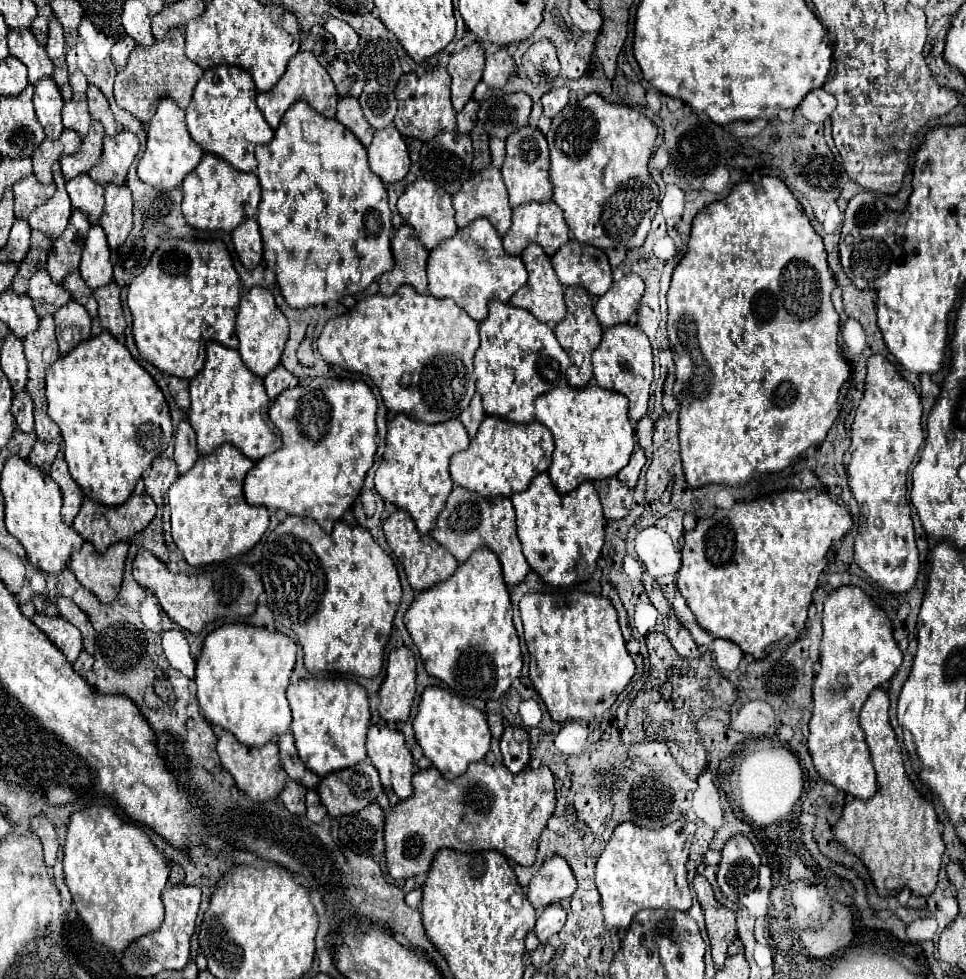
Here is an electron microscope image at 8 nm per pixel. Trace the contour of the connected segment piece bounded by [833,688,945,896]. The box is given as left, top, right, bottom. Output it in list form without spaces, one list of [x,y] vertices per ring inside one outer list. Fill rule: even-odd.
[[[875,688],[861,708],[859,724],[871,750],[871,760],[877,774],[877,794],[869,800],[855,798],[847,802],[841,820],[833,830],[833,838],[865,864],[879,896],[897,896],[903,888],[909,888],[915,896],[931,896],[937,886],[945,844],[937,828],[933,804],[917,794],[905,774],[901,748],[897,746],[891,730],[887,710],[889,698],[885,690]],[[889,878],[893,878],[893,888],[887,884]]]

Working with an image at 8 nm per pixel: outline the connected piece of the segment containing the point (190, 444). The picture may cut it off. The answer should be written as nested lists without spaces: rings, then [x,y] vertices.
[[[185,418],[179,422],[177,432],[175,432],[175,462],[177,462],[179,474],[189,470],[197,458],[199,458],[197,436],[195,436],[195,430],[191,428],[189,420]]]

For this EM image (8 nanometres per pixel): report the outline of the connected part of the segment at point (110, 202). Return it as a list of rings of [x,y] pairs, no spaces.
[[[125,184],[105,186],[105,208],[99,218],[99,224],[107,234],[111,250],[119,248],[131,232],[131,208],[133,208],[131,192]]]

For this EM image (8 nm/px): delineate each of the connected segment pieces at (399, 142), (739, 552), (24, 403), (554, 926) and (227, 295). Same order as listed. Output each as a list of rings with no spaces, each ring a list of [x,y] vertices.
[[[387,126],[377,130],[373,142],[367,148],[371,170],[383,182],[399,182],[407,176],[411,160],[405,146],[403,136],[397,132],[395,126]]]
[[[815,488],[799,492],[789,490],[755,502],[737,502],[731,510],[715,510],[711,518],[699,520],[697,526],[685,532],[685,546],[681,550],[683,564],[677,574],[677,584],[703,626],[715,638],[735,642],[745,654],[761,658],[763,650],[783,638],[795,642],[807,622],[811,594],[817,588],[817,578],[823,572],[827,552],[833,538],[843,538],[851,530],[851,514],[847,508],[831,500],[827,492]]]
[[[27,390],[13,396],[13,416],[23,432],[33,432],[33,400]]]
[[[549,904],[549,906],[545,906],[539,912],[535,934],[537,934],[537,938],[539,938],[541,944],[545,944],[549,940],[549,936],[557,934],[563,928],[565,916],[567,916],[567,912],[563,910],[561,904]]]
[[[163,240],[161,246],[153,252],[145,270],[129,284],[127,304],[133,314],[133,336],[139,354],[159,370],[177,378],[191,380],[203,368],[205,342],[217,340],[227,348],[237,348],[239,342],[235,336],[235,316],[239,308],[241,291],[239,274],[235,272],[231,254],[221,240]]]

